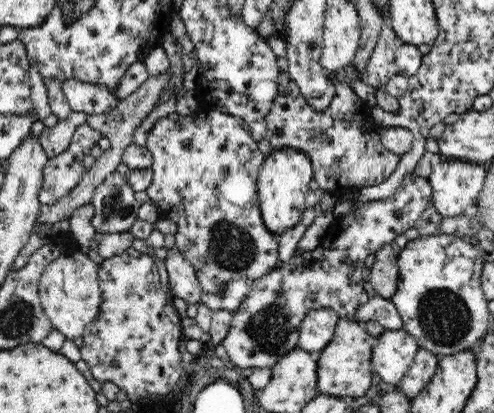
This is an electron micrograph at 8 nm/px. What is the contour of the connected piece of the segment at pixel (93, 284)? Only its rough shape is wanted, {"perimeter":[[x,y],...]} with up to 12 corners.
{"perimeter":[[78,250],[52,260],[40,304],[68,339],[102,302],[99,264]]}

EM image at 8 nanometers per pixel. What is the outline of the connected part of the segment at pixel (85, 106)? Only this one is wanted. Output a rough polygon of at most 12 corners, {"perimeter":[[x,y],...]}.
{"perimeter":[[62,81],[74,112],[105,115],[119,102],[110,87]]}

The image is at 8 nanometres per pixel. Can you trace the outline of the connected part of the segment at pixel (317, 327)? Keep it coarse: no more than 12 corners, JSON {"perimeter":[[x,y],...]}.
{"perimeter":[[311,310],[296,333],[297,346],[322,352],[332,340],[339,314]]}

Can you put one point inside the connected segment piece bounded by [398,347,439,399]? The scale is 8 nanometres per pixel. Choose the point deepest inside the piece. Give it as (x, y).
(421, 371)

